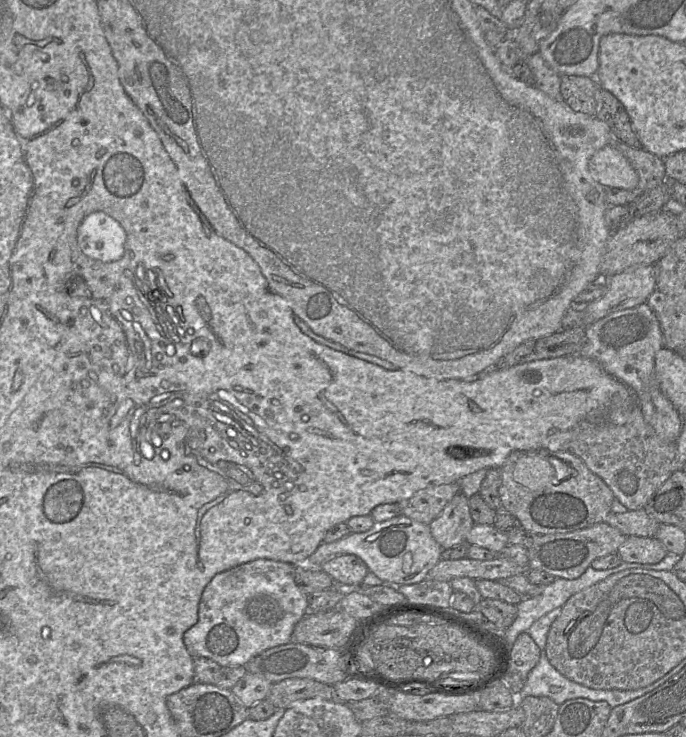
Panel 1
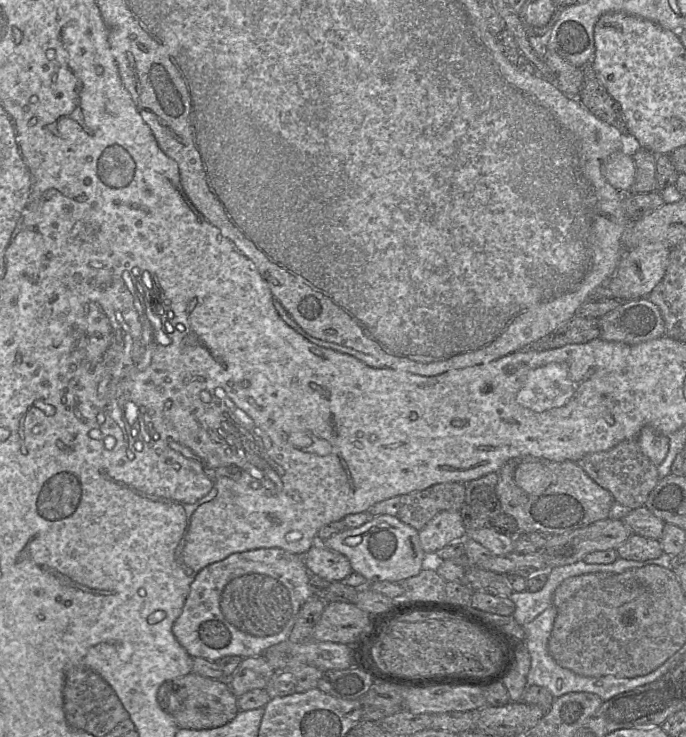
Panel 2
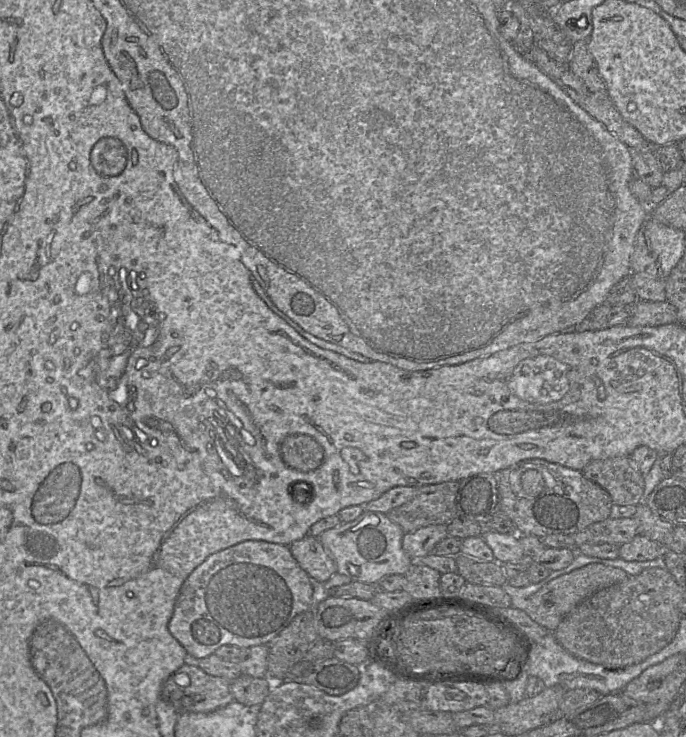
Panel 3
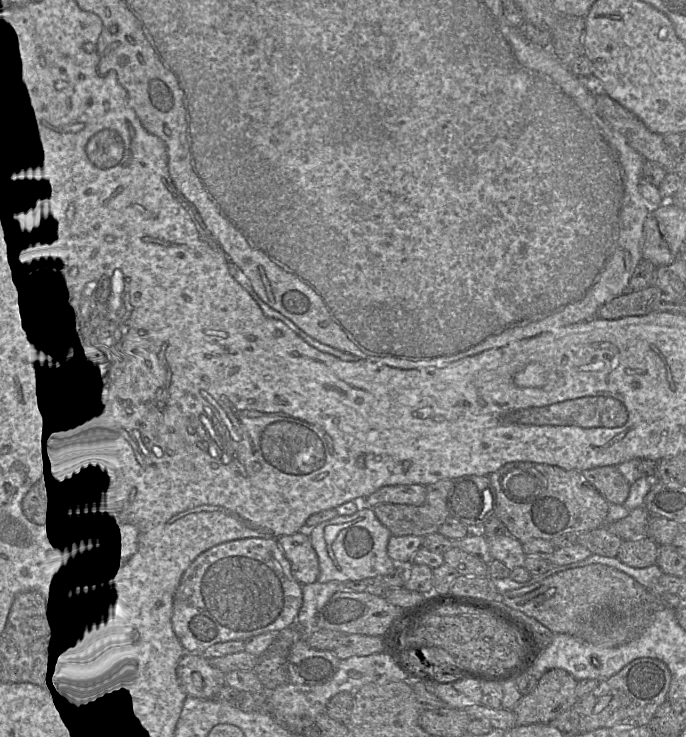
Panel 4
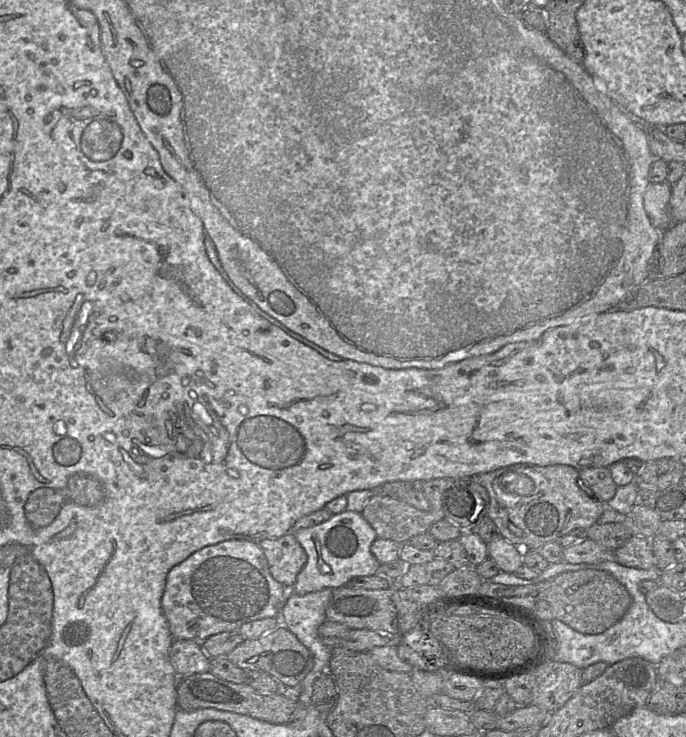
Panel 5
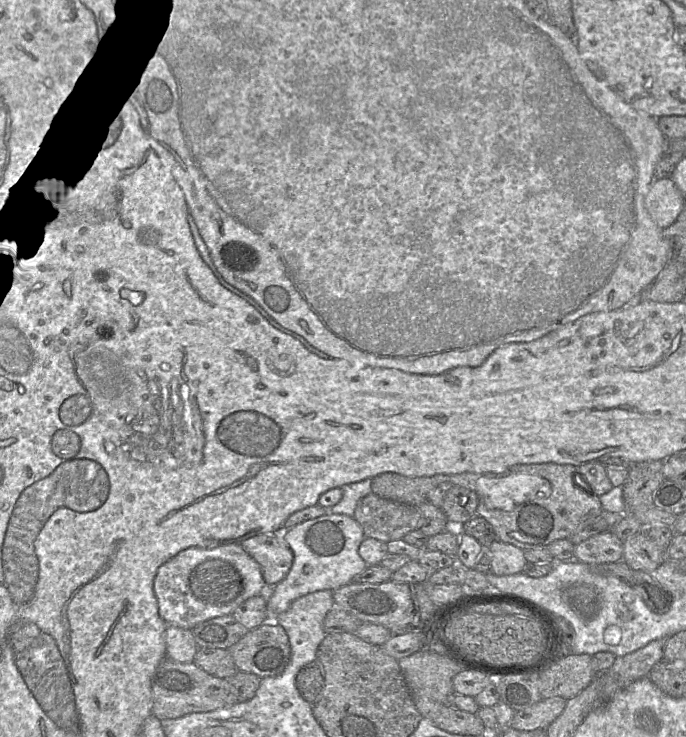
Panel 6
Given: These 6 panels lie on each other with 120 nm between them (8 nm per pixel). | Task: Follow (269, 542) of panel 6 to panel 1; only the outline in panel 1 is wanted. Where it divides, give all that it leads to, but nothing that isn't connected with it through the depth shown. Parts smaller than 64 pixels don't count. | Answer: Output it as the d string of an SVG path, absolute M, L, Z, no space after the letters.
M342 554L325 561L320 567L343 587L357 588L369 572L365 562L352 554Z

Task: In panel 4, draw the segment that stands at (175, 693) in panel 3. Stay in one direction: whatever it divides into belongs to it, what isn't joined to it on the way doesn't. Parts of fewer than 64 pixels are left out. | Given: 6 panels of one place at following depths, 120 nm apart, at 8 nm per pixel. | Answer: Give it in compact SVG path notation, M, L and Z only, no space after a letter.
M185 653L176 667L176 675L187 697L212 700L224 686L225 674L212 666L201 653Z

